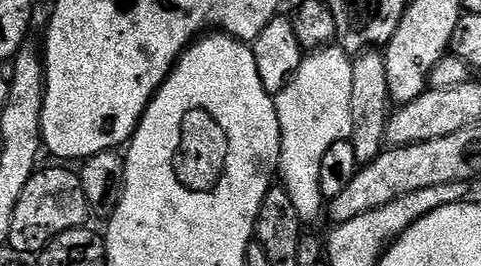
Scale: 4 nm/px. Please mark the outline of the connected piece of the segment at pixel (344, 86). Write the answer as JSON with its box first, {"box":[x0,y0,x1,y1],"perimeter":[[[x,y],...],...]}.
{"box":[274,44,352,224],"perimeter":[[[335,44],[322,50],[307,53],[300,64],[300,72],[292,76],[292,84],[284,88],[274,98],[274,107],[280,120],[280,160],[278,174],[280,184],[292,196],[292,204],[302,218],[303,223],[310,224],[324,214],[324,199],[320,192],[320,163],[324,161],[324,152],[332,144],[345,142],[352,132],[352,58],[341,46]]]}

